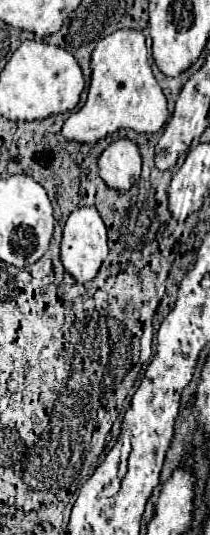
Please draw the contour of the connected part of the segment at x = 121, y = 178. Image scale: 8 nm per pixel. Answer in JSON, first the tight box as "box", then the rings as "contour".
{"box":[98,139,142,189],"contour":[[[116,139],[98,157],[98,169],[104,183],[112,189],[130,189],[140,179],[142,159],[134,141]]]}

